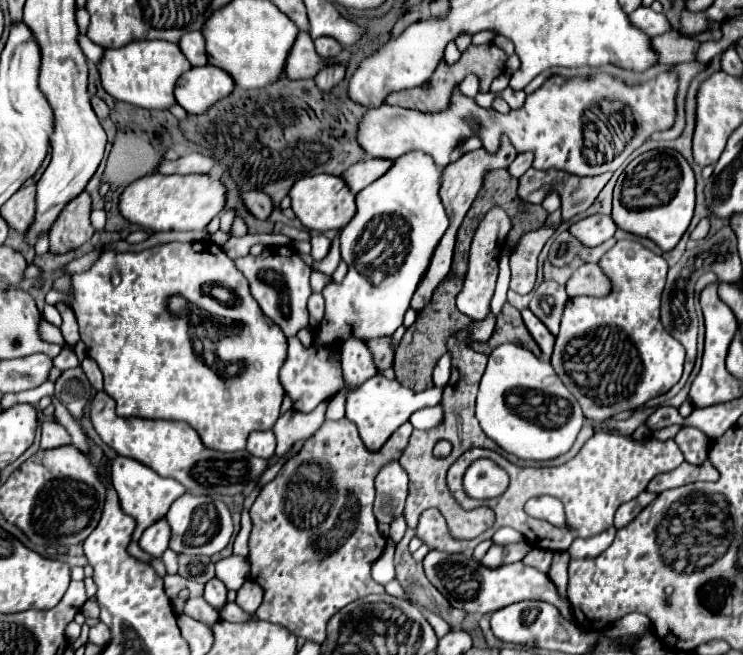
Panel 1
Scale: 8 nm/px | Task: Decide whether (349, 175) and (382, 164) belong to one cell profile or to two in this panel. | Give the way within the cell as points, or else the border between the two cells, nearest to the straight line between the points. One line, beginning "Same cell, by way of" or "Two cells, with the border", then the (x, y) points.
Same cell, by way of (365, 174)

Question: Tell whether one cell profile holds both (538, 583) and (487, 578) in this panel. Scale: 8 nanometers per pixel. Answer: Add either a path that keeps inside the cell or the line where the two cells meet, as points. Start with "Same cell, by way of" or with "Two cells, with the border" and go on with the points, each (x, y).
Same cell, by way of (511, 578)

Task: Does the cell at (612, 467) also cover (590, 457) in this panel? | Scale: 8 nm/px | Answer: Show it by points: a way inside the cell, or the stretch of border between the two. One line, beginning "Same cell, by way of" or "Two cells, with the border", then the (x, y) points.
Same cell, by way of (601, 460)

